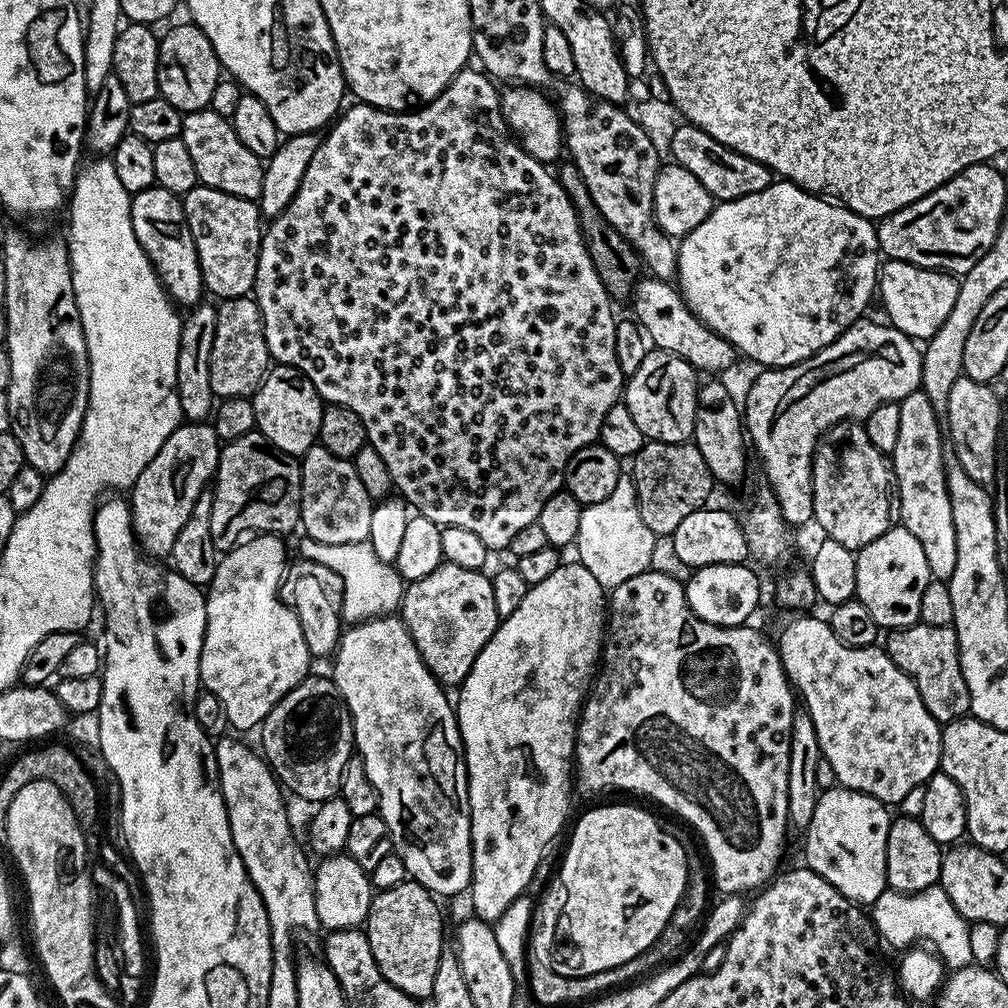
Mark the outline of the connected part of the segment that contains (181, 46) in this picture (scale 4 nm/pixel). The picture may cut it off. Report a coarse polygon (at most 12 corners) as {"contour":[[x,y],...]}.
{"contour":[[196,24],[159,37],[159,97],[181,114],[212,103],[222,79]]}

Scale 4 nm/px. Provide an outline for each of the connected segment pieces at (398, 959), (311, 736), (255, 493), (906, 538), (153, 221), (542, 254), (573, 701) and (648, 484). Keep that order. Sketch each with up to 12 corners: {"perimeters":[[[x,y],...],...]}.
{"perimeters":[[[411,878],[373,895],[382,978],[429,999],[446,947],[437,897]],[[309,674],[259,725],[289,793],[335,800],[354,755],[352,715]],[[259,430],[221,447],[217,553],[300,524],[300,461]],[[902,526],[856,552],[855,599],[880,630],[919,624],[932,579]],[[132,196],[134,234],[177,305],[206,289],[184,202]],[[461,68],[263,229],[269,357],[507,550],[621,403],[559,179]],[[578,562],[531,585],[455,697],[475,919],[568,816],[606,635]],[[648,440],[631,461],[642,522],[668,538],[714,481],[695,443]]]}

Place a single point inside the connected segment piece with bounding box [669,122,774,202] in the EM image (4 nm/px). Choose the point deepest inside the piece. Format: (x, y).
(726, 174)

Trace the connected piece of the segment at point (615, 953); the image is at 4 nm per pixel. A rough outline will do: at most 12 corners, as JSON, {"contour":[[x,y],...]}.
{"contour":[[646,809],[577,822],[558,879],[589,976],[669,927],[688,867]]}

